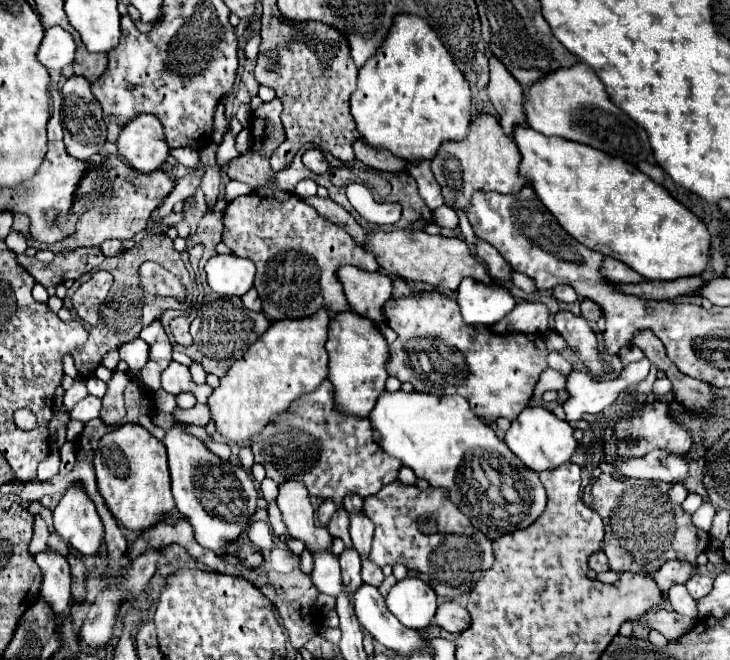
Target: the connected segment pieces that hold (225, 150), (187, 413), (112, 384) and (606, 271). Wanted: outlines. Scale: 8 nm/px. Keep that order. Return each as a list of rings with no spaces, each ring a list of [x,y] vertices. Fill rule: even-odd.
[[[228,130],[224,135],[222,143],[219,145],[217,152],[217,164],[220,168],[227,166],[230,160],[240,156],[235,148],[235,138],[231,130]]]
[[[198,403],[194,409],[176,409],[174,415],[178,419],[182,419],[184,423],[190,423],[190,425],[198,425],[198,427],[206,427],[210,423],[210,411],[206,405]]]
[[[116,371],[112,373],[112,379],[108,381],[108,391],[102,397],[102,411],[100,417],[104,423],[108,425],[118,425],[126,411],[124,411],[124,387],[128,385],[128,375],[124,371]]]
[[[604,257],[600,273],[602,273],[602,277],[616,281],[616,283],[640,283],[640,281],[644,281],[636,271],[632,271],[626,263],[620,263],[614,257]]]

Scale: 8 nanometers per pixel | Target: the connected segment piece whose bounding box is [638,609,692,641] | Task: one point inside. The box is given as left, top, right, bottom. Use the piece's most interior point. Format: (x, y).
(671, 625)

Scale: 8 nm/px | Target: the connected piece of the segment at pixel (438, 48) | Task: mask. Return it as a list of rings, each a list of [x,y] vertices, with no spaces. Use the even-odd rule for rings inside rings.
[[[400,13],[396,15],[392,31],[388,31],[388,39],[384,39],[384,47],[380,47],[380,55],[372,55],[372,59],[358,71],[358,87],[350,97],[350,111],[356,119],[362,139],[370,147],[388,149],[396,157],[408,161],[422,161],[432,159],[444,141],[464,139],[472,121],[470,101],[472,97],[468,81],[456,67],[436,31],[432,31],[432,27],[418,15]]]

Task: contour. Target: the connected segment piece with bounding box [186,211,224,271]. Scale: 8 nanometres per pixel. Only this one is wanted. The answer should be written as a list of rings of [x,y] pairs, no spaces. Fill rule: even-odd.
[[[206,213],[198,225],[198,231],[194,235],[190,235],[186,239],[186,247],[190,249],[192,245],[200,243],[204,247],[204,255],[202,255],[202,261],[200,261],[200,271],[204,271],[204,263],[216,255],[216,245],[222,241],[222,229],[224,229],[224,223],[222,223],[222,213]]]

